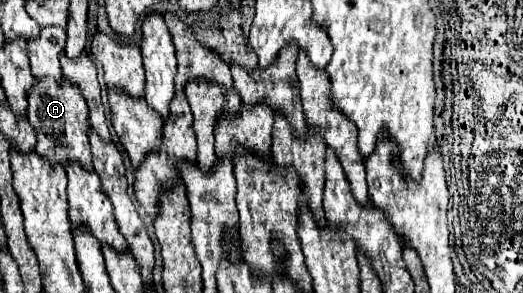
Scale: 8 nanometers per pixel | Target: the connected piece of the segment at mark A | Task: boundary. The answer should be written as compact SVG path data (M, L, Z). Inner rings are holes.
M54 79L36 81L28 95L28 121L36 131L36 153L44 155L48 163L62 167L76 163L82 169L92 171L92 155L88 143L88 107L82 93L70 81L64 79L60 85Z

